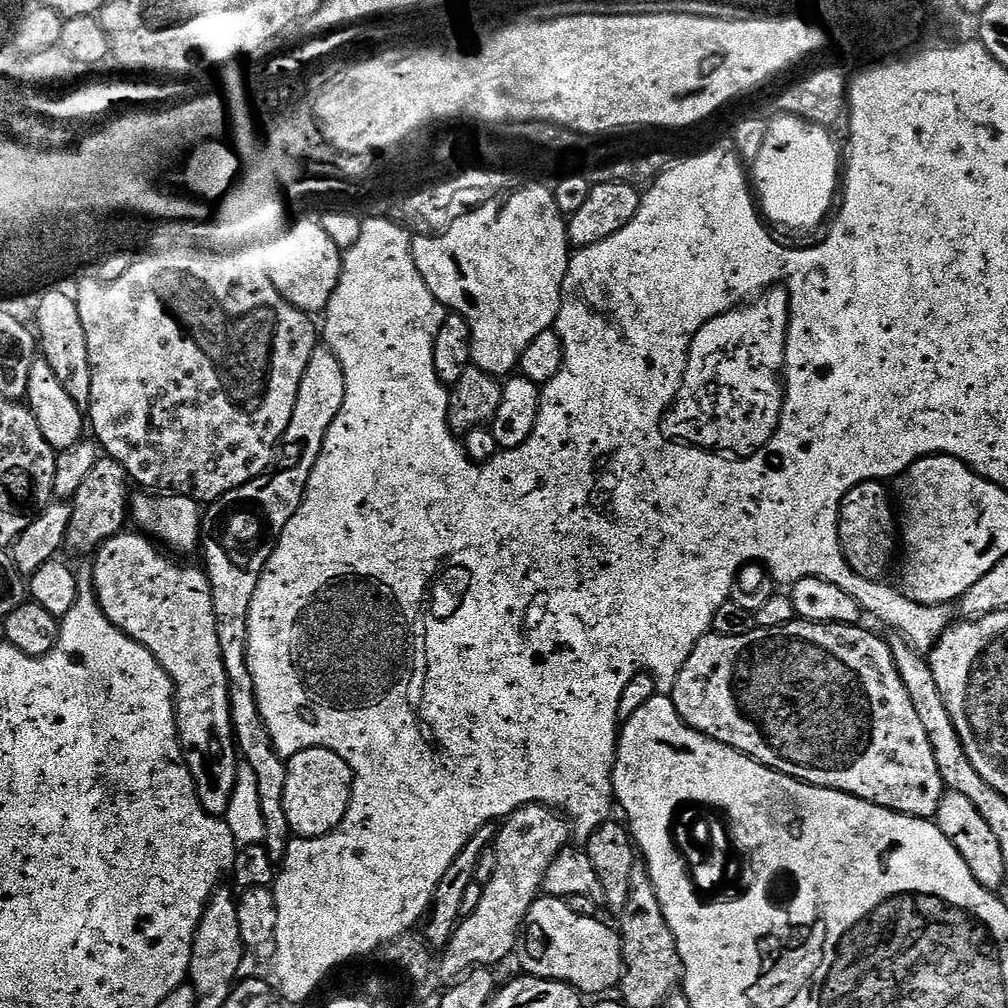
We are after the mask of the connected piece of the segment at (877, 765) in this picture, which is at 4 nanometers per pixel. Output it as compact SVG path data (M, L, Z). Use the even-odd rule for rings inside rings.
M795 619L784 628L755 628L750 634L738 638L722 638L715 634L702 637L698 646L686 658L686 666L678 674L670 693L678 714L694 730L706 734L710 739L722 742L760 764L773 768L782 776L800 780L803 784L813 784L819 788L833 788L851 796L862 798L871 804L888 808L891 812L900 812L903 816L935 817L940 799L944 797L946 785L940 776L938 762L934 762L934 750L930 738L926 738L926 729L914 711L914 702L902 686L902 678L892 661L892 649L889 641L879 640L864 626L854 624L815 624L809 620Z

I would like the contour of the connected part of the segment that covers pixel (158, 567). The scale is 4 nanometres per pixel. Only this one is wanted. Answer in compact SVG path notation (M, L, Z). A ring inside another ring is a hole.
M125 530L120 535L110 538L95 553L96 568L91 569L92 583L96 586L96 597L106 618L110 618L112 625L125 632L131 640L146 646L146 650L154 654L162 670L172 680L176 702L178 748L193 776L198 802L201 803L202 810L209 815L224 818L230 796L234 792L238 753L236 740L232 737L228 675L222 662L218 626L214 622L211 587L208 585L208 576L203 567L191 568L190 565L179 564L171 558L176 559L157 547L147 535L136 530Z

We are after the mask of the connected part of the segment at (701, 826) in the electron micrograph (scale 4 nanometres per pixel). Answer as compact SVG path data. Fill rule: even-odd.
M696 796L676 800L676 808L668 812L668 844L672 844L676 860L684 864L684 876L688 876L688 888L692 888L696 904L716 908L716 904L708 904L708 892L752 892L752 888L748 888L748 868L752 868L752 860L748 860L748 852L744 852L740 840L736 840L732 812L728 812L724 804L716 804L716 800L696 800ZM700 840L716 840L716 844L700 844ZM724 848L728 848L728 860L724 860ZM720 864L728 864L728 880L716 876Z

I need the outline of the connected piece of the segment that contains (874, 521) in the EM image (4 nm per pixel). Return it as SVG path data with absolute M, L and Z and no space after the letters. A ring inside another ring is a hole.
M878 480L862 482L846 494L840 504L840 545L842 554L854 570L867 580L879 581L892 564L892 555L898 552L898 520L894 515L894 500L888 497L883 483Z

